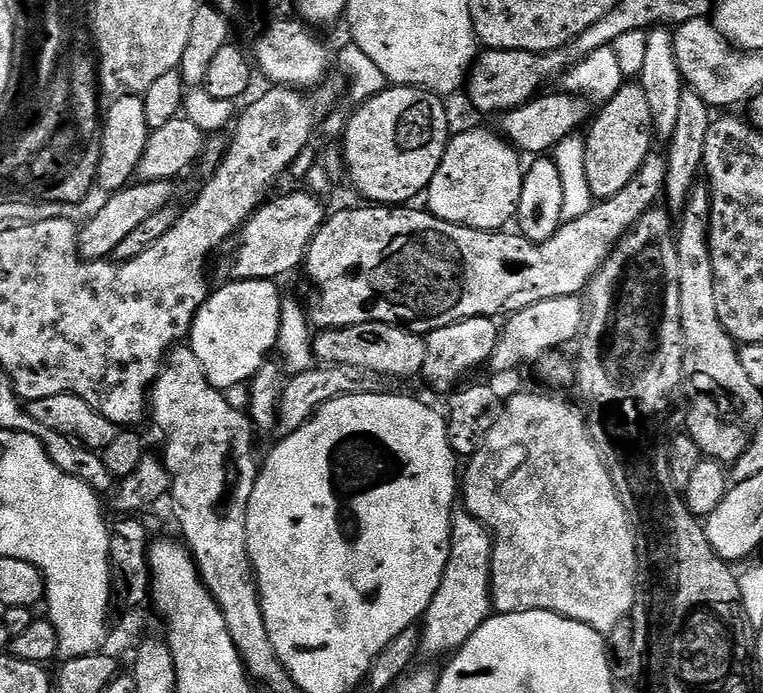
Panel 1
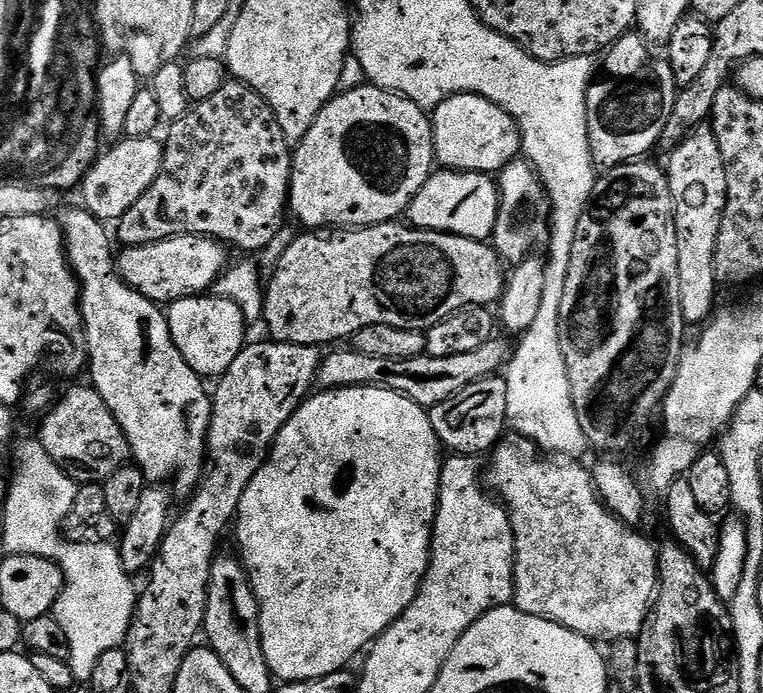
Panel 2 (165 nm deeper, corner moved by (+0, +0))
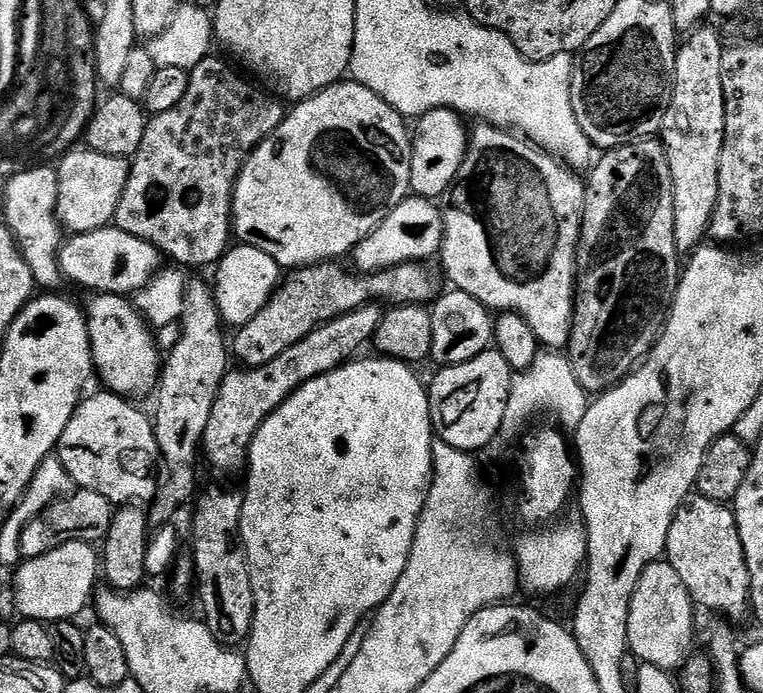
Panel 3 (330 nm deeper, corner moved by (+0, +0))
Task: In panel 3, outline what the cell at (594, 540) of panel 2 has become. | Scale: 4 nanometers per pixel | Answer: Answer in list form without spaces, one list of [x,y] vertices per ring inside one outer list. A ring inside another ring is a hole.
[[[661,558],[656,560],[650,566],[646,566],[646,570],[642,574],[642,578],[638,582],[638,586],[634,590],[634,598],[630,602],[630,618],[628,619],[628,651],[640,661],[641,665],[649,668],[661,668],[663,672],[672,674],[677,671],[688,659],[693,655],[692,643],[696,640],[696,612],[692,602],[692,596],[686,590],[686,586],[682,586],[682,578],[678,578],[678,573],[674,570],[674,566],[670,566],[667,559]]]

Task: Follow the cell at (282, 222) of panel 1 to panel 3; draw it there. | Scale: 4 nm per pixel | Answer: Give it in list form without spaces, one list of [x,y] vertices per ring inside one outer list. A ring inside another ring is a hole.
[[[109,226],[99,228],[93,232],[78,232],[69,235],[60,245],[60,274],[65,281],[73,280],[84,288],[89,288],[89,293],[103,294],[109,292],[115,296],[131,297],[142,291],[152,277],[162,268],[162,253],[150,242],[142,238],[134,238],[134,234],[126,234],[126,230]]]

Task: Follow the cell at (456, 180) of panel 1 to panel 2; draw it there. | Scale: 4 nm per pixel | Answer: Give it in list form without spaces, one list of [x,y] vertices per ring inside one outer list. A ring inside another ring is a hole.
[[[436,170],[410,202],[406,220],[413,228],[449,232],[484,242],[496,225],[499,205],[500,189],[489,173]]]

